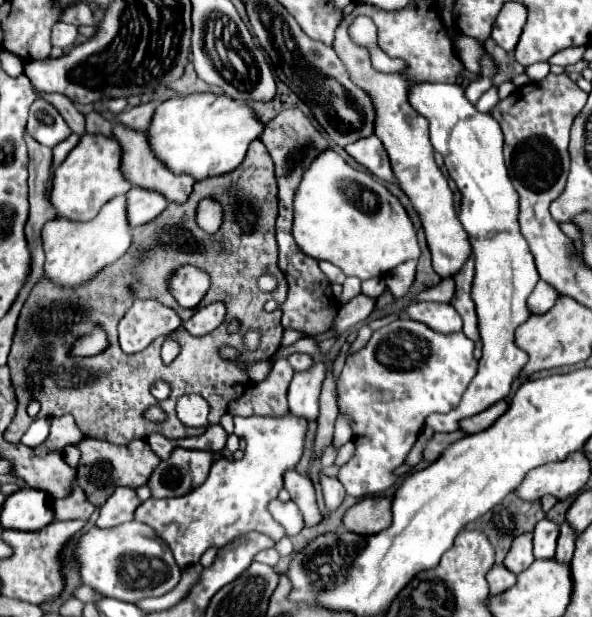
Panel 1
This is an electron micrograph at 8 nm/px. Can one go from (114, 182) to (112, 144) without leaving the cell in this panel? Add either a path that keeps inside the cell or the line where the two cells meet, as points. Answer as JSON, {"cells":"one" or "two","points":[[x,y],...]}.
{"cells":"one","points":[[112,175]]}

